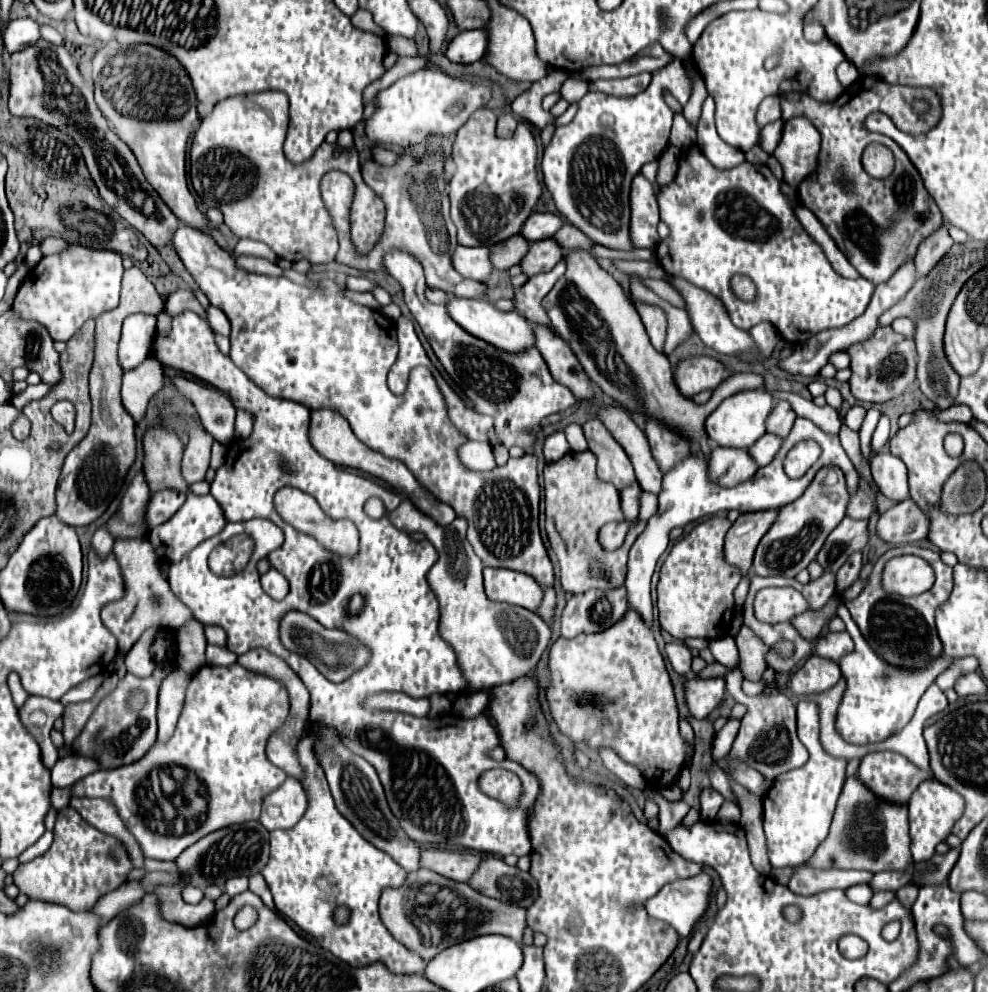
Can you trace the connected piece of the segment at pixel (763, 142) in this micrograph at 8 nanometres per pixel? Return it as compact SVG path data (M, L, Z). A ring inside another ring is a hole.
M781 119L769 123L769 125L765 125L765 127L761 129L759 145L761 145L761 149L763 149L765 153L773 153L773 151L775 151L777 143L779 143L779 139L781 139L781 129L783 129L783 121L781 121Z

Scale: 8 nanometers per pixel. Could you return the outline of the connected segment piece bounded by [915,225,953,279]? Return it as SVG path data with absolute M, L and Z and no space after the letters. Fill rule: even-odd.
M947 225L941 227L941 231L937 231L937 235L933 235L933 239L927 239L925 243L921 243L917 255L915 255L915 271L917 271L917 279L929 275L933 271L933 267L947 255L947 251L951 249L953 239L949 239L947 233Z

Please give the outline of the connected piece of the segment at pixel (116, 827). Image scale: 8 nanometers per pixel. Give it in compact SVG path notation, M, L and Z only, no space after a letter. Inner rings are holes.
M91 799L89 817L85 817L85 821L91 823L95 829L117 837L125 845L131 863L135 863L135 867L143 865L143 857L139 855L141 849L137 847L133 835L129 835L129 831L125 831L125 825L121 823L121 817L117 815L117 811L111 803L105 803L105 799Z

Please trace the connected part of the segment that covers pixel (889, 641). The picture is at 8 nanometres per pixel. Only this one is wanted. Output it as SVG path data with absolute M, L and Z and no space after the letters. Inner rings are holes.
M903 545L903 547L895 547L889 549L885 555L879 557L879 561L873 567L873 573L869 575L869 585L861 591L859 597L847 601L847 609L853 617L853 621L857 623L857 627L861 629L861 633L865 635L865 639L869 641L869 645L887 661L893 665L901 665L901 667L909 667L909 669L919 669L925 663L929 663L929 659L935 659L937 655L941 655L941 641L937 637L935 631L935 609L937 605L941 605L949 593L953 589L953 579L951 579L951 567L947 567L937 551L931 549L923 549L917 545ZM897 555L919 555L923 559L927 559L927 563L935 569L935 585L927 591L921 593L917 597L901 597L901 595L893 595L887 593L881 587L881 571L885 567L885 563L891 557Z

